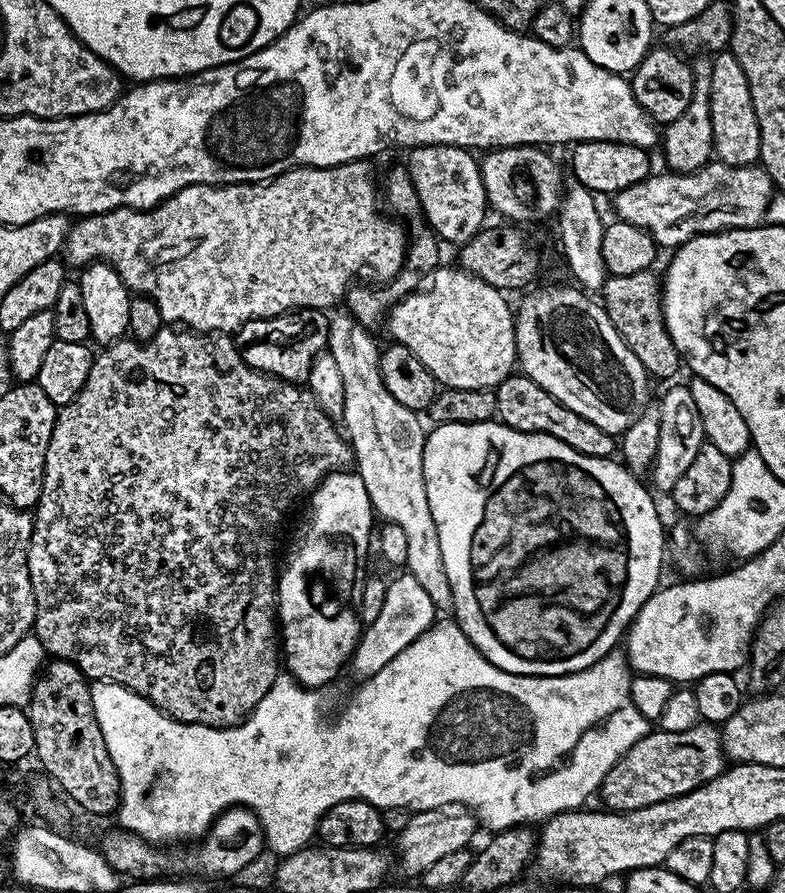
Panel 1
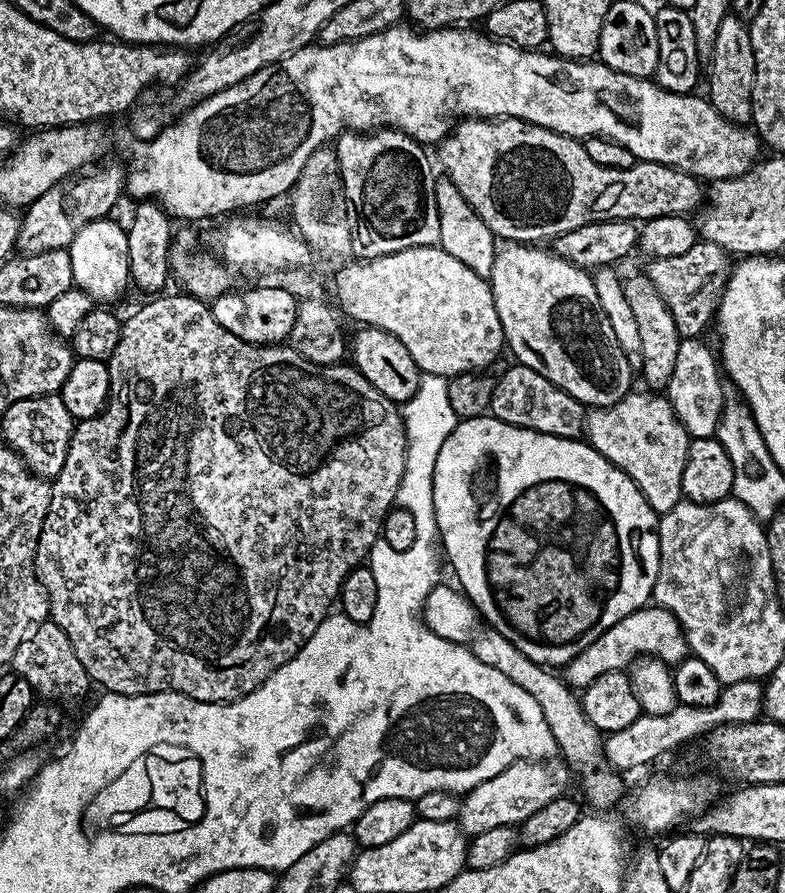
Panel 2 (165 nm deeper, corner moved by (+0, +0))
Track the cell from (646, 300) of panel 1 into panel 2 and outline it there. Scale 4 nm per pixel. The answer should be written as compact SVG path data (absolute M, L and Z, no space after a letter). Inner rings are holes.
M700 240L686 254L670 258L652 258L647 261L646 274L654 282L658 294L666 302L674 318L674 326L681 338L696 338L704 327L714 320L716 306L730 273L730 253L709 240Z

